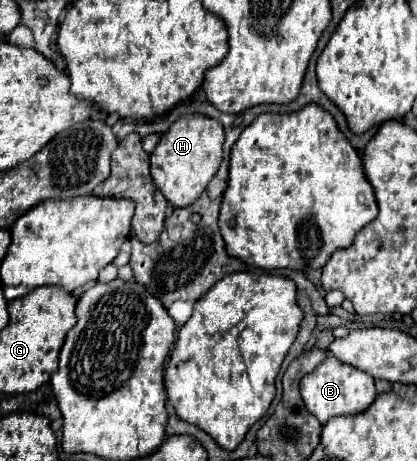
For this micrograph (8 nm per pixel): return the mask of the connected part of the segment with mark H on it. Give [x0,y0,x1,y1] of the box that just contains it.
[150,116,224,208]

